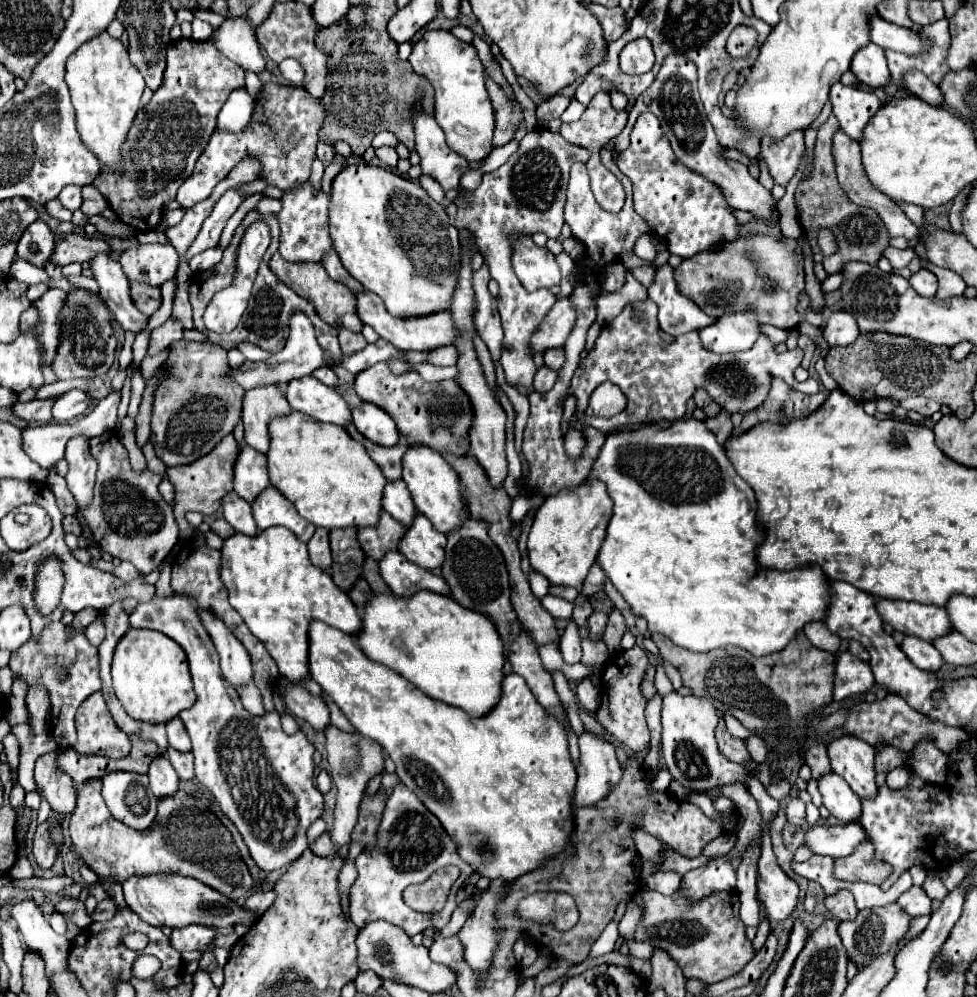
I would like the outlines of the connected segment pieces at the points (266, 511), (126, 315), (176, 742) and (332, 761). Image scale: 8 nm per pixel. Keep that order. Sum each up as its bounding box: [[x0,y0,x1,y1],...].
[[251,485,315,543],[89,253,147,333],[167,717,191,751],[325,725,383,845]]

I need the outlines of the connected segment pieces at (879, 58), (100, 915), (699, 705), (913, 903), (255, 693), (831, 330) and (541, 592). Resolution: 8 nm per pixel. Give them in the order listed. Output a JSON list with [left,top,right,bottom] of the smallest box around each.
[[851,43,891,89],[93,899,119,921],[661,691,753,791],[897,887,931,917],[239,683,267,717],[823,311,859,347],[529,573,549,601]]

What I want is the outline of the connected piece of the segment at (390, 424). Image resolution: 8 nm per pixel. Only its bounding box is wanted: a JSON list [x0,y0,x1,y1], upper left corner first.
[351,403,399,447]

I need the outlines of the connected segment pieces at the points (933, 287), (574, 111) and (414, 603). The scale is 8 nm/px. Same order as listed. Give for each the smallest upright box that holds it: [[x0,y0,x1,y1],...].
[[909,269,937,297],[561,99,585,123],[355,591,503,715]]

